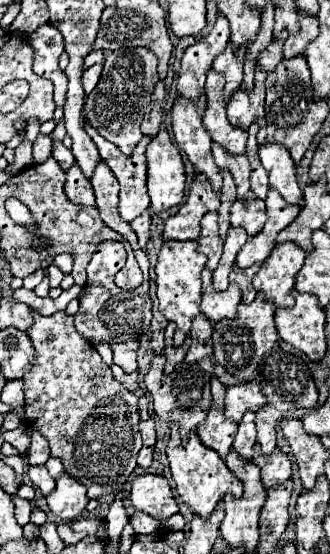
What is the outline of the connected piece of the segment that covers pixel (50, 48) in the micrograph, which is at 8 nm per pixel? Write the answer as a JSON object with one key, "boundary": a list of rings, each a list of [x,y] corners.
{"boundary":[[[42,25],[32,35],[28,35],[28,45],[34,49],[34,73],[54,83],[54,102],[56,106],[63,107],[66,102],[68,77],[58,67],[58,57],[64,51],[60,31],[52,25]]]}

